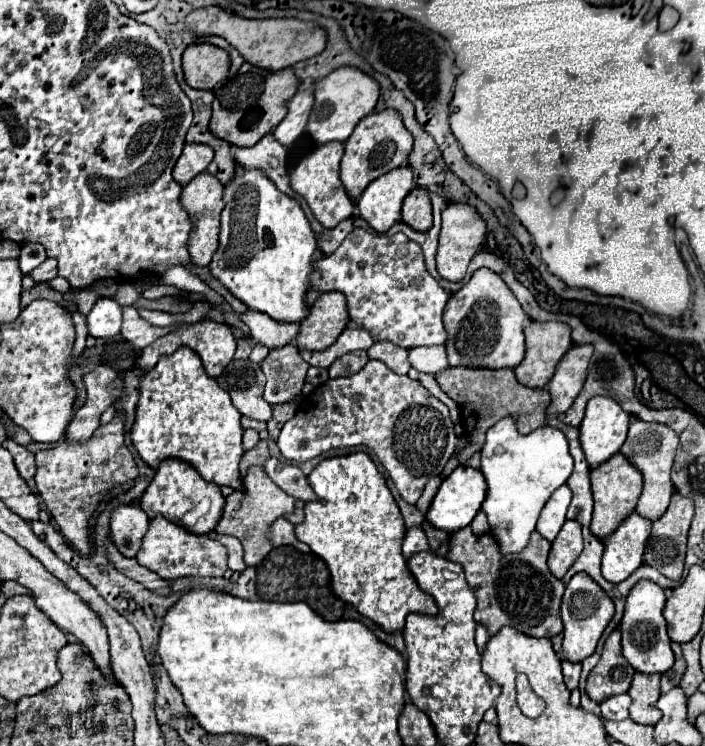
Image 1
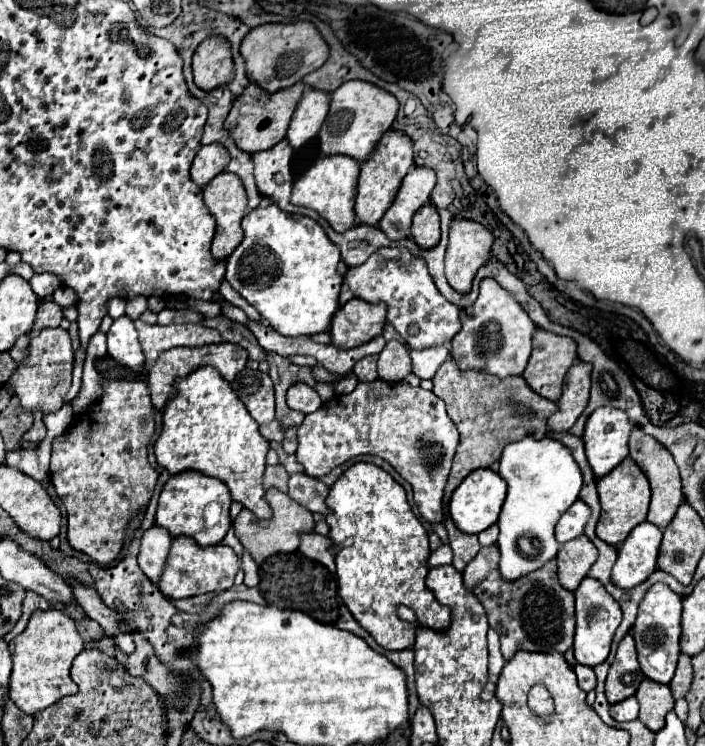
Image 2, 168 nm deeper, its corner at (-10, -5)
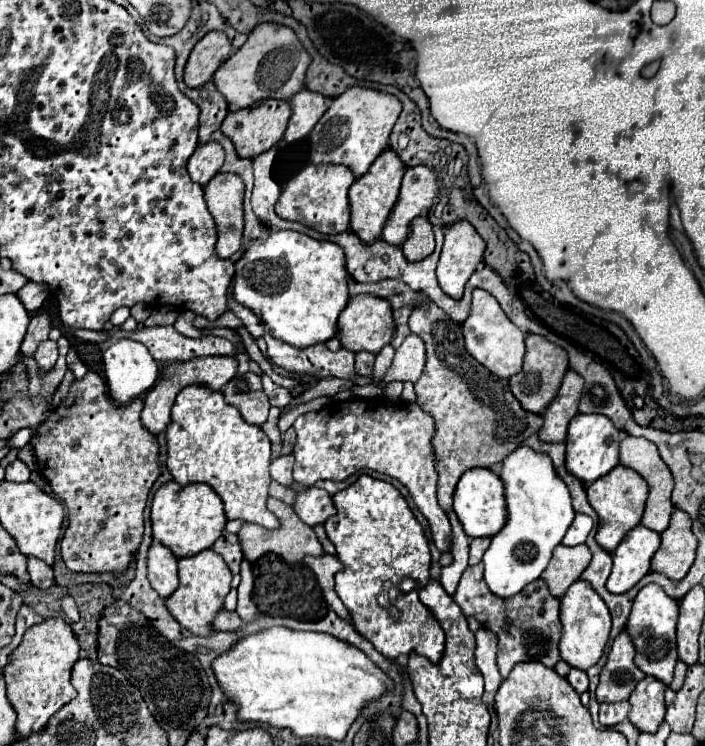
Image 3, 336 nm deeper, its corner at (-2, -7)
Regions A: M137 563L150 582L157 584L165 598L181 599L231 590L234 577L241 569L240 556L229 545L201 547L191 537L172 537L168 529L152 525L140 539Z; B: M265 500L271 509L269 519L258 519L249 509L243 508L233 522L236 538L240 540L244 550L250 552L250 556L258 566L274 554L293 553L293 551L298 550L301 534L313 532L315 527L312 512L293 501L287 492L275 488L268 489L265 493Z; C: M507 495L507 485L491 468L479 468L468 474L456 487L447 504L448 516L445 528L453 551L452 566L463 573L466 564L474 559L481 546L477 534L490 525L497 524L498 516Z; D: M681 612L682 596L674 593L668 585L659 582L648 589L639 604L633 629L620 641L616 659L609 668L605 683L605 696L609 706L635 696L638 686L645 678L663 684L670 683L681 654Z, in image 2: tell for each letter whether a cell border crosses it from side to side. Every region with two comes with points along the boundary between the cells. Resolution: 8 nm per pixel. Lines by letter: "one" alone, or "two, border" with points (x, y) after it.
A: two, border (173, 537), (165, 560), (158, 583)
B: one
C: two, border (448, 515), (460, 530), (476, 534)
D: two, border (631, 633), (636, 649), (636, 658), (645, 677)

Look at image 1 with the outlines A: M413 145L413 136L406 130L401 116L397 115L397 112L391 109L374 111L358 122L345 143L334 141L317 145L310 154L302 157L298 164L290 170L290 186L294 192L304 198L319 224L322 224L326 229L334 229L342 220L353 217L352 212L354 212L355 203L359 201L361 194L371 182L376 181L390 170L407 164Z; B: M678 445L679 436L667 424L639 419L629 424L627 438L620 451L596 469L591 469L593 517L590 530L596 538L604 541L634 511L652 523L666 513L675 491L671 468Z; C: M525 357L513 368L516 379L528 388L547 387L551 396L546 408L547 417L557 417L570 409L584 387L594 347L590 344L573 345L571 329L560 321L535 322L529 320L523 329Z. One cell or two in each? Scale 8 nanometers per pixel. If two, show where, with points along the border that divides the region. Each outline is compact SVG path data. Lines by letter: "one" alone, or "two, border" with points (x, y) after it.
A: two, border (345, 143), (343, 154), (340, 158), (338, 175), (345, 193), (355, 202)
B: two, border (619, 452), (641, 473), (642, 489), (637, 499), (635, 510)
C: two, border (572, 344), (557, 362), (547, 386)

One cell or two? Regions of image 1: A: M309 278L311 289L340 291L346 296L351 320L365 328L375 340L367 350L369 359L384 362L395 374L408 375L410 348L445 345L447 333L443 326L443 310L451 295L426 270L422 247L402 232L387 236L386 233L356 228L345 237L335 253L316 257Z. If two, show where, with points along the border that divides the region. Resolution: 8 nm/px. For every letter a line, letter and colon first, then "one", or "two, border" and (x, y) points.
A: two, border (374, 341), (387, 339), (408, 350)

